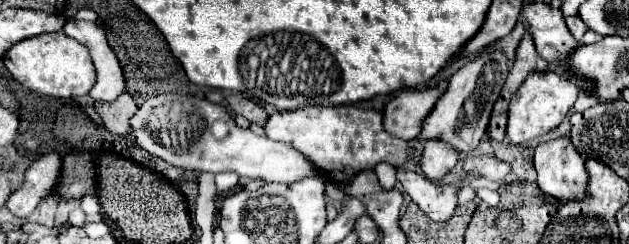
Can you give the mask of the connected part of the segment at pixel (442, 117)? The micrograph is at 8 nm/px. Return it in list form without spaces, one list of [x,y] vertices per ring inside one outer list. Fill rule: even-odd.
[[[502,53],[474,59],[472,63],[464,65],[460,71],[456,71],[448,79],[448,87],[446,87],[444,95],[436,101],[434,109],[422,121],[422,131],[420,131],[418,139],[412,143],[412,161],[416,165],[420,163],[422,147],[430,139],[442,141],[442,143],[454,147],[458,153],[474,151],[488,129],[490,113],[502,91],[506,75],[508,75],[508,65],[506,65],[506,57]]]

